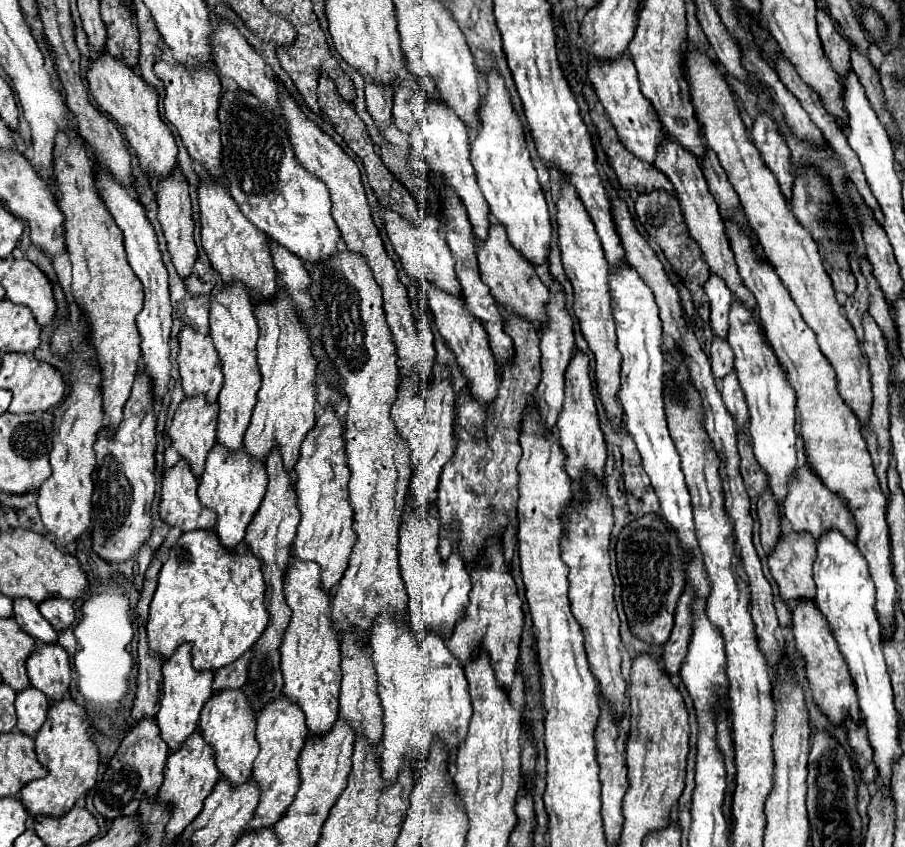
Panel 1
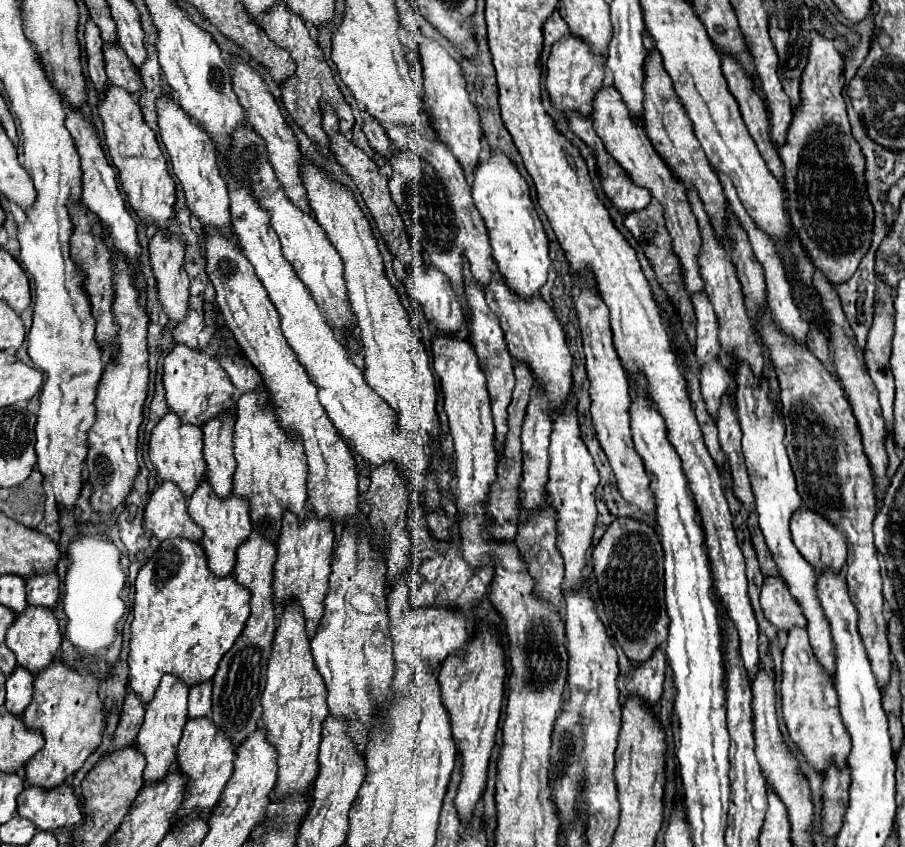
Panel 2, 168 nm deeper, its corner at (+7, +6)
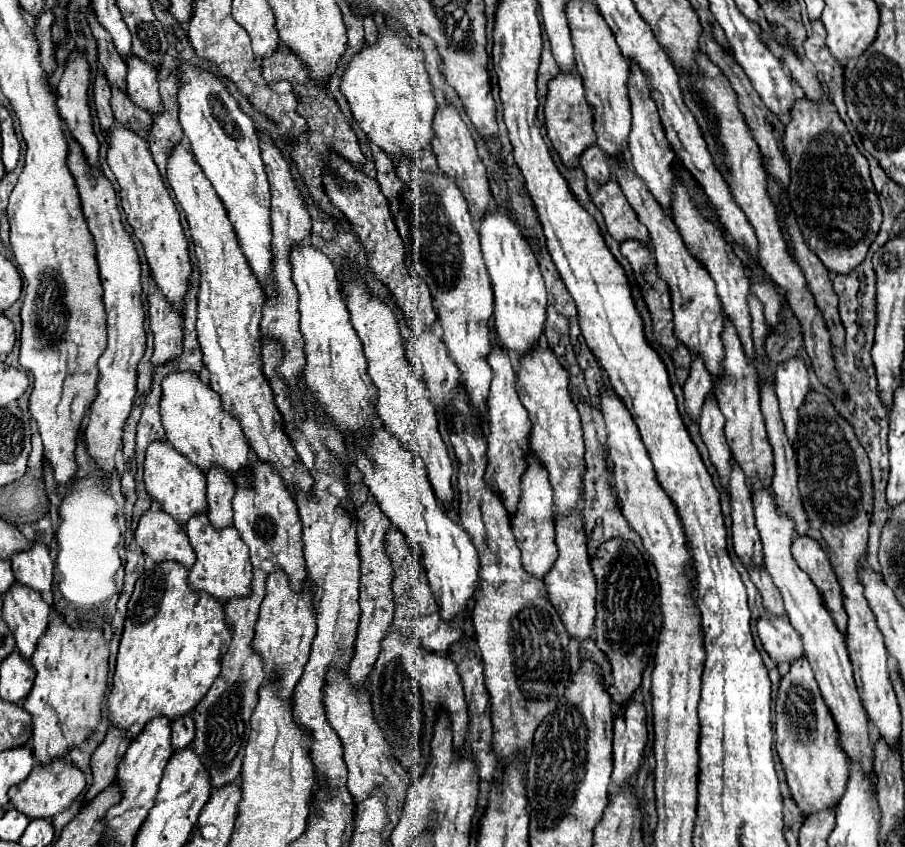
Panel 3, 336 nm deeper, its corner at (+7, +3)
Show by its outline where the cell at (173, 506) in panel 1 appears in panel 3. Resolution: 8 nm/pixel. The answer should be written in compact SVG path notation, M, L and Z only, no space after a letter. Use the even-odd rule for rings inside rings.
M148 509L136 527L136 543L154 561L180 561L188 569L196 561L196 553L188 541L186 531L166 511Z

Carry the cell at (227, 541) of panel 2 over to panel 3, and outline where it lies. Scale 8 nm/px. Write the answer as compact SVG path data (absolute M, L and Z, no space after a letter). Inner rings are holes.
M198 513L188 519L186 523L186 535L190 537L190 543L196 551L196 563L190 569L190 585L198 591L206 591L216 595L220 601L228 601L230 597L242 597L250 593L250 581L252 581L252 563L248 555L248 545L242 541L238 529L234 525L216 529L208 513Z

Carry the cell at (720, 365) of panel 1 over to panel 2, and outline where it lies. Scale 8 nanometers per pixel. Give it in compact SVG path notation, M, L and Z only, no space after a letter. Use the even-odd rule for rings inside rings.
M710 362L702 368L700 392L706 402L706 410L714 420L716 420L716 412L720 408L720 400L728 388L728 384L730 384L730 374L718 362Z

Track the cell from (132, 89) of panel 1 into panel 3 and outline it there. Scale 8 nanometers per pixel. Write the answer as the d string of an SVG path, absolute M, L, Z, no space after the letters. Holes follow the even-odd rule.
M114 123L108 133L108 165L116 175L120 185L120 205L126 213L126 221L132 225L134 235L142 241L152 277L158 283L160 291L174 303L174 309L182 311L182 297L188 291L188 277L192 271L188 257L188 239L180 225L180 215L176 203L170 197L164 179L152 159L146 139L136 135L128 125Z

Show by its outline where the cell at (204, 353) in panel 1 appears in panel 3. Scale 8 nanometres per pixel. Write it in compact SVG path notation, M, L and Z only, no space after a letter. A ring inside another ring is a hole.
M172 371L164 377L160 413L166 439L172 443L172 447L204 471L208 471L212 465L224 467L230 473L238 473L240 469L248 467L250 447L240 423L222 407L220 395L208 383L204 383L198 373Z

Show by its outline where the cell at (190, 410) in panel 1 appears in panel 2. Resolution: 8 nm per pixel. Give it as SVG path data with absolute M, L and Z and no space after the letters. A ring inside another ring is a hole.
M168 412L152 430L150 442L148 442L148 454L150 462L154 464L154 470L162 482L174 482L186 498L194 494L198 484L204 480L206 474L206 462L202 458L202 430L180 422L180 418L174 412Z

